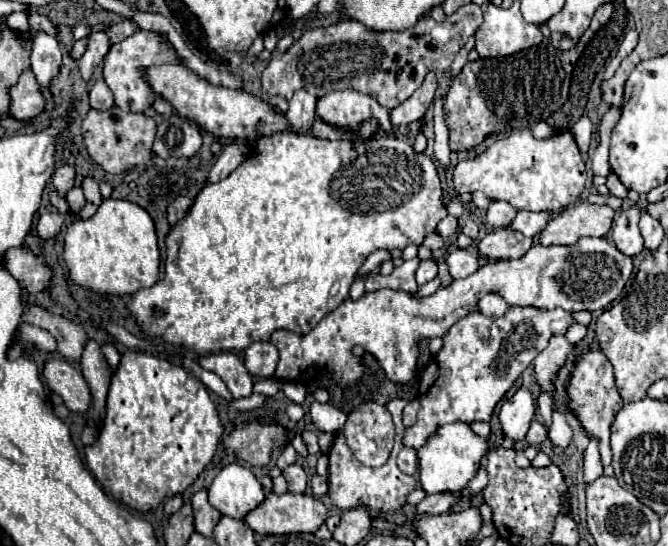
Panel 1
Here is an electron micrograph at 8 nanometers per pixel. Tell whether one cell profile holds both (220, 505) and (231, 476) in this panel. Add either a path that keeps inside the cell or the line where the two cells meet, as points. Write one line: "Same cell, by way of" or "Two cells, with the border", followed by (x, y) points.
Same cell, by way of (225, 484)

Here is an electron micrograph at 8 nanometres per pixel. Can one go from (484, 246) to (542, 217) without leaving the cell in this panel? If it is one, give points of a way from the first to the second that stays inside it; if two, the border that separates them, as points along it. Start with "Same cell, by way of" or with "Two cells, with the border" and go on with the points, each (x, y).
Two cells, with the border (509, 227), (513, 231), (521, 232), (521, 235), (527, 236), (529, 239), (535, 240)

